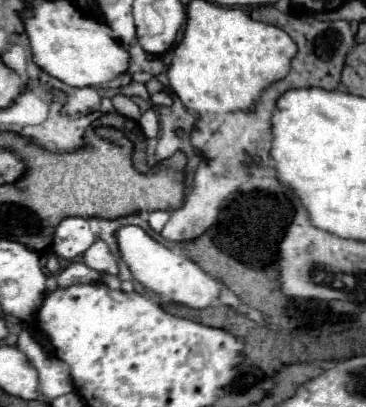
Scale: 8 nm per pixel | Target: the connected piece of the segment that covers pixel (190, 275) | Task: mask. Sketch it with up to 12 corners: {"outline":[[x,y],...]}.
{"outline":[[134,225],[120,253],[148,291],[192,309],[210,307],[222,283],[182,251]]}

